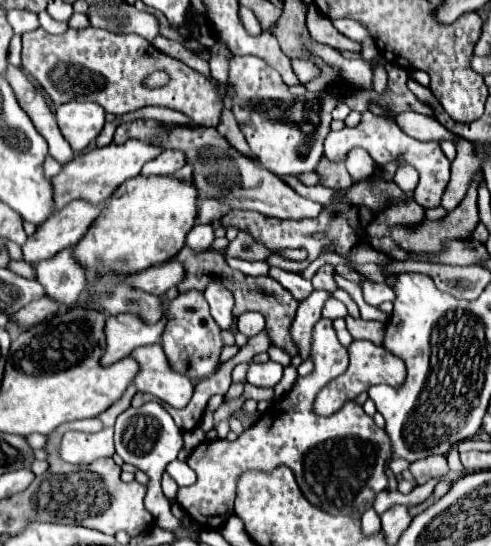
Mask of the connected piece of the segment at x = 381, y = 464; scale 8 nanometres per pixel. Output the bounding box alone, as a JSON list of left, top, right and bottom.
[177,319,397,529]

